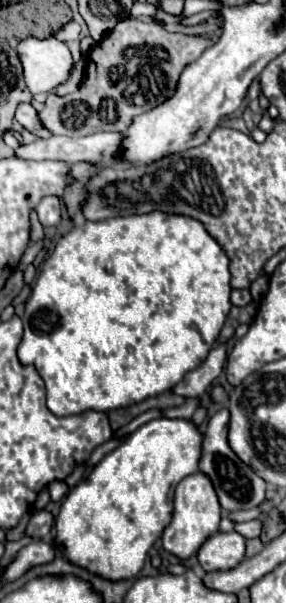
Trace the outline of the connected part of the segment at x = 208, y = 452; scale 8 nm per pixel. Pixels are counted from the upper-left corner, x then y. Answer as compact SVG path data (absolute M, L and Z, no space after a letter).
M221 409L217 411L207 425L205 431L205 443L203 443L203 455L199 463L199 471L209 477L209 481L215 487L215 493L219 497L219 503L225 511L237 511L237 509L253 509L259 507L265 501L265 489L267 483L241 459L233 453L233 449L227 443L227 429L229 429L229 411Z

